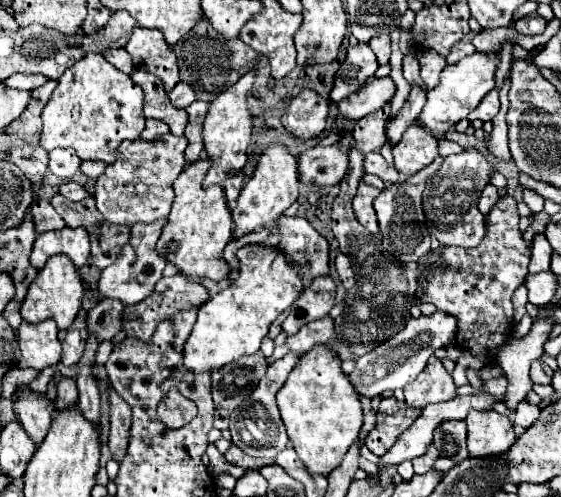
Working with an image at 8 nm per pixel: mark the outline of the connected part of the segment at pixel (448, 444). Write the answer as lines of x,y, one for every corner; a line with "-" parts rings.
463,420
443,422
439,430
433,432
433,444
439,448
441,454
451,456
455,462
461,462
469,456
465,446
465,436
467,436
467,428

